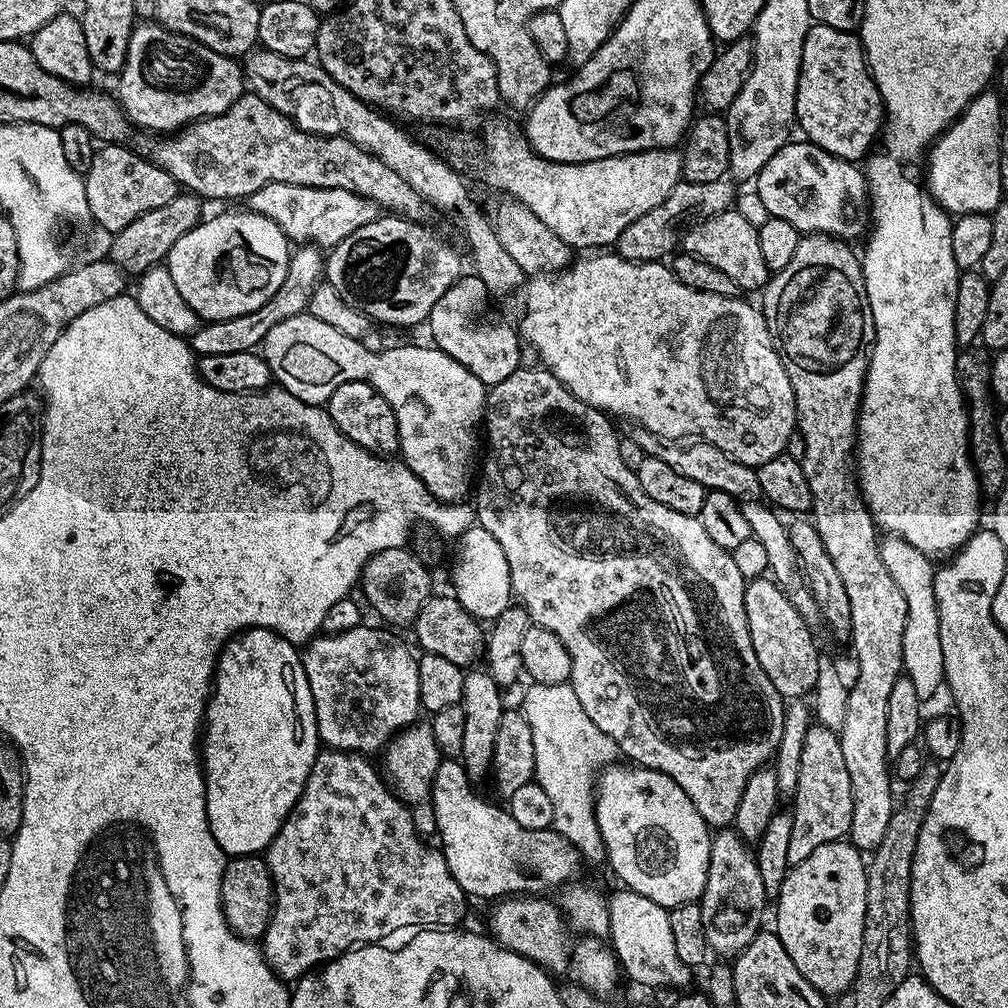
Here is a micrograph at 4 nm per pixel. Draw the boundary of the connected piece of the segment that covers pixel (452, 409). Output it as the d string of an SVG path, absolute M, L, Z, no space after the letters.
M301 314L294 318L286 318L282 322L278 322L278 326L272 327L270 334L266 334L262 345L262 355L264 360L270 366L273 381L279 387L284 388L290 394L294 394L294 398L302 398L302 402L307 404L327 405L330 394L334 394L334 390L338 390L338 386L342 386L346 382L366 382L370 386L374 386L374 390L378 390L378 394L382 394L382 398L386 398L386 402L390 402L390 406L396 415L398 422L398 434L400 435L399 455L402 457L402 463L414 473L424 487L428 489L428 495L436 502L460 502L465 498L464 495L469 492L474 484L474 477L478 472L478 456L476 460L476 447L482 444L482 421L486 416L486 385L478 378L474 378L474 374L470 374L470 370L466 370L466 366L462 366L462 362L458 362L454 358L450 358L450 354L446 354L441 348L429 346L423 348L420 344L400 344L397 348L384 348L381 352L375 352L372 348L367 348L364 340L355 340L346 334L341 334L338 330L334 330L334 326L326 326L326 322L318 322L318 318Z

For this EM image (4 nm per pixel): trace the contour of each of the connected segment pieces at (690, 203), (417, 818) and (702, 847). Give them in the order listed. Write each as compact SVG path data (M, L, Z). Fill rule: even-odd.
M728 176L718 178L714 182L690 182L681 179L680 183L674 186L674 190L666 194L666 202L662 202L662 206L654 206L650 214L634 218L634 222L630 222L626 230L622 230L614 245L615 255L621 256L624 260L637 260L640 264L663 261L669 254L677 251L685 225L729 211L735 205L737 195L737 181Z
M417 722L409 724L407 728L401 728L388 741L387 748L382 752L383 756L385 768L383 771L391 787L396 795L408 805L421 837L431 837L436 832L436 819L432 813L432 783L442 763L440 751L434 742L431 723Z
M613 762L599 773L594 795L596 821L602 834L604 856L609 866L616 871L617 878L624 883L621 885L669 910L683 904L697 903L706 886L713 833L702 814L694 810L694 802L686 798L686 790L682 790L682 786L674 782L674 778L658 770L633 766L628 762Z

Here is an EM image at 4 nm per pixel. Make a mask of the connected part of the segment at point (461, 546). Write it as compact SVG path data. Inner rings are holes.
M473 526L464 531L455 541L456 557L452 560L452 588L456 600L469 610L492 608L499 610L513 603L512 583L510 582L510 562L502 554L502 546L494 539L490 530Z

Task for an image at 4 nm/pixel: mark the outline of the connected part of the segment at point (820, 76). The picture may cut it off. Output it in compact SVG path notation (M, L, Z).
M813 23L802 46L802 62L796 91L796 124L799 131L801 128L808 135L805 137L822 150L843 160L860 162L873 151L872 143L875 140L877 143L885 120L884 99L880 96L878 86L868 70L868 61L859 35L856 32L834 30L834 26Z

